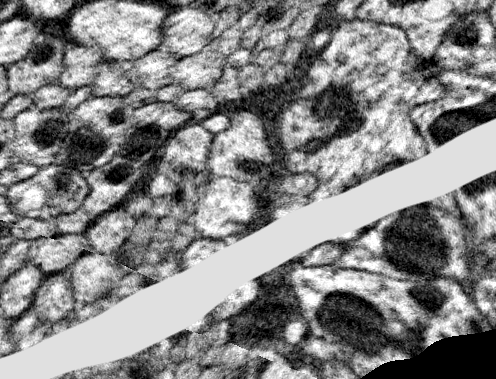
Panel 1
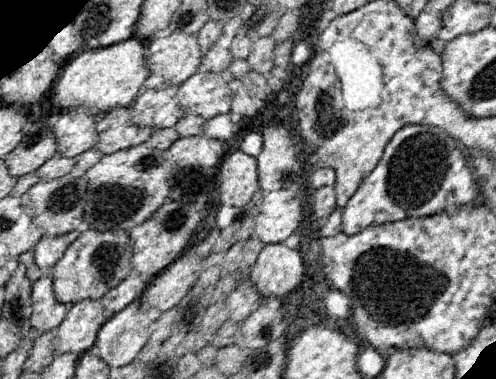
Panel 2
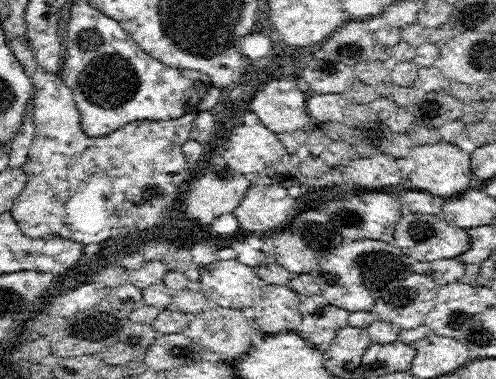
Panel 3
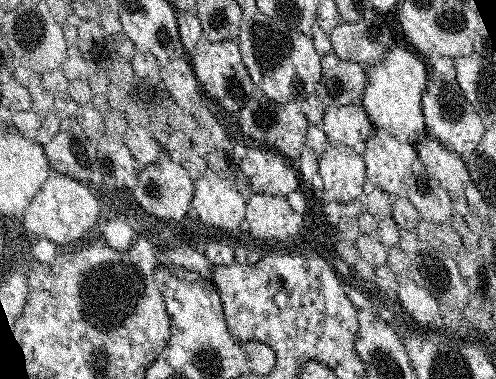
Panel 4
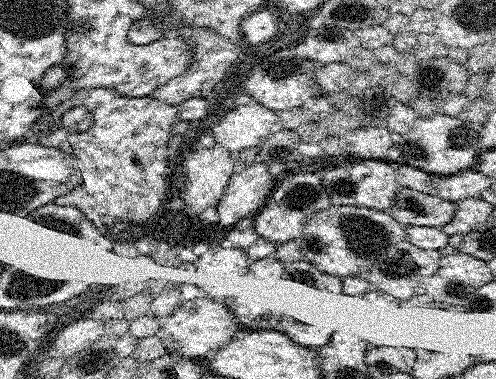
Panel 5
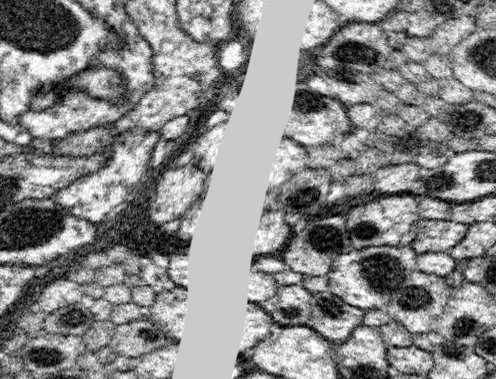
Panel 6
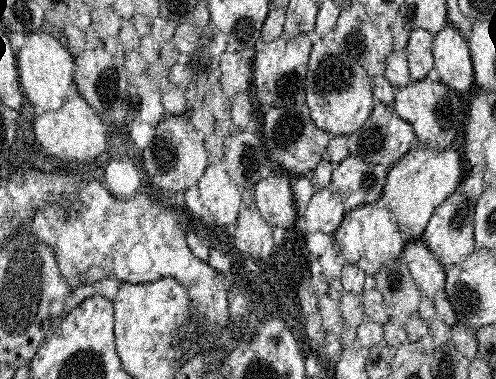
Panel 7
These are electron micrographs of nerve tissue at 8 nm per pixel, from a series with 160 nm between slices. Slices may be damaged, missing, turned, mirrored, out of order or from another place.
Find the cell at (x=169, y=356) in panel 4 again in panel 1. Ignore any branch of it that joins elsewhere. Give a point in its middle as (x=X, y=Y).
(x=413, y=247)

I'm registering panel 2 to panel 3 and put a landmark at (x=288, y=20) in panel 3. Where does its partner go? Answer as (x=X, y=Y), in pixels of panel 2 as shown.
(x=332, y=343)

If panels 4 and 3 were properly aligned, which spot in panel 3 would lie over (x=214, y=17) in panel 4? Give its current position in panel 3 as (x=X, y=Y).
(x=424, y=233)

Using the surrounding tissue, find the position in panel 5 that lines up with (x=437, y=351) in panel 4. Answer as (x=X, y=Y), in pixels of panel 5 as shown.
(x=26, y=339)

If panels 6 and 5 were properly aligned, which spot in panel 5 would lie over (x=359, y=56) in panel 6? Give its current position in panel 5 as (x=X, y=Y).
(x=349, y=13)

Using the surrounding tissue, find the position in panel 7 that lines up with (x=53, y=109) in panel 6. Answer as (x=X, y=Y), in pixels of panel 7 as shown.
(x=156, y=368)

